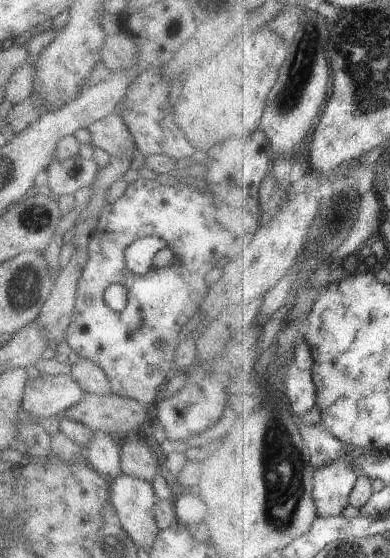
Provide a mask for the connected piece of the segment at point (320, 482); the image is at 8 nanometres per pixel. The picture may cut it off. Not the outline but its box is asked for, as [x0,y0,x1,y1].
[313,445,370,517]

